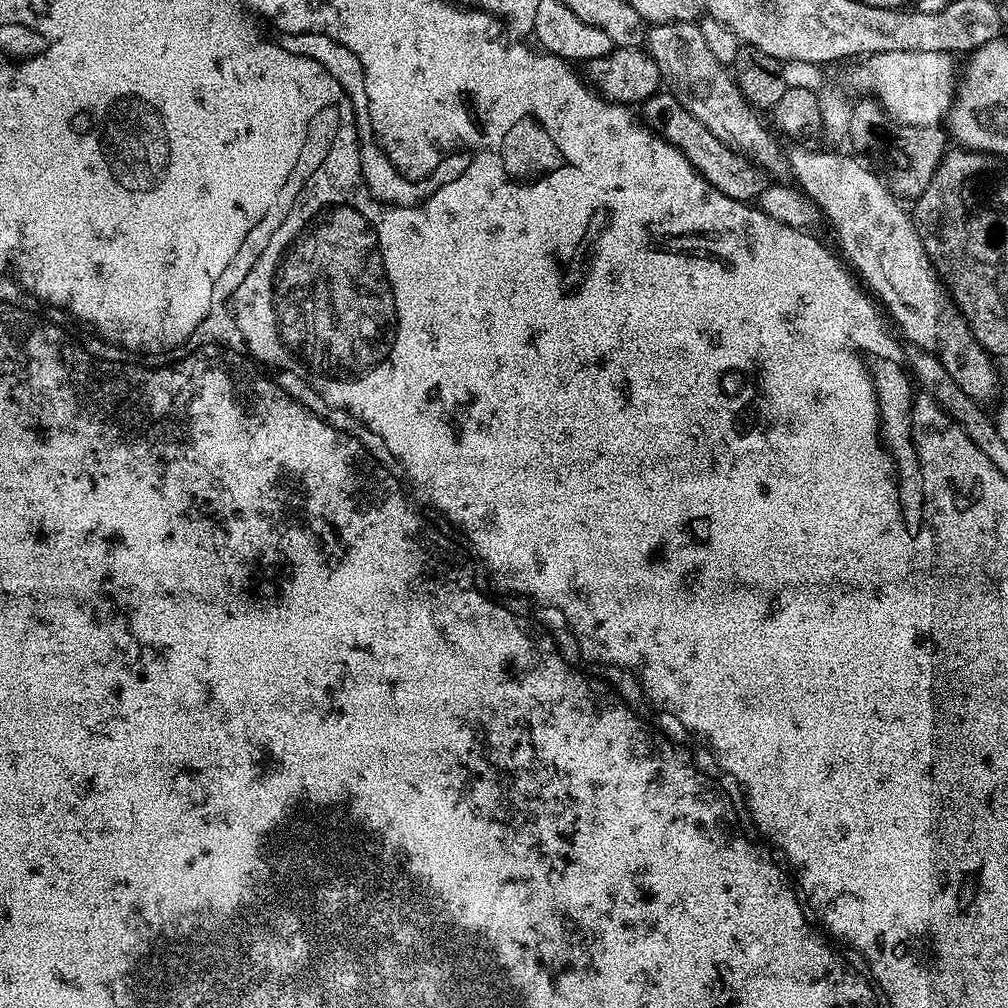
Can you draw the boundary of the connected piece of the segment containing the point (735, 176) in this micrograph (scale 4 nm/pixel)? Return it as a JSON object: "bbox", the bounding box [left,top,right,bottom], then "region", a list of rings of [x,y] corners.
{"bbox":[642,90,766,202],"region":[[[667,90],[657,92],[655,96],[644,101],[642,111],[644,111],[643,123],[657,136],[661,136],[666,142],[678,148],[680,153],[696,167],[696,172],[702,174],[702,178],[706,178],[706,182],[710,182],[712,188],[717,188],[719,192],[726,194],[726,198],[752,202],[763,194],[766,187],[765,173],[721,140],[714,138],[714,134],[710,134],[710,130],[706,130],[706,126],[702,126],[702,122],[698,122],[698,118],[694,118],[690,110],[683,108],[678,98],[674,98],[671,92]]]}

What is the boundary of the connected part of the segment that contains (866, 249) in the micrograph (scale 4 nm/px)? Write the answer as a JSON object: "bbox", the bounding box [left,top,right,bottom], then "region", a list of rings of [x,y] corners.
{"bbox":[786,144,996,402],"region":[[[792,144],[789,149],[786,159],[791,179],[796,179],[799,190],[816,203],[823,219],[832,223],[836,240],[844,251],[843,259],[851,265],[855,275],[863,281],[867,291],[883,305],[886,312],[888,307],[893,322],[904,331],[905,338],[919,351],[931,352],[936,356],[946,368],[946,374],[950,374],[950,378],[954,378],[954,382],[958,382],[958,386],[962,386],[962,390],[966,390],[970,398],[985,402],[992,395],[995,397],[996,368],[992,365],[995,364],[993,357],[980,348],[970,334],[968,324],[944,291],[944,285],[936,277],[932,263],[922,250],[911,215],[906,211],[905,205],[892,195],[889,185],[885,181],[883,184],[866,165],[859,164],[852,156],[843,156],[840,152],[816,152],[820,150],[809,150],[802,144]]]}

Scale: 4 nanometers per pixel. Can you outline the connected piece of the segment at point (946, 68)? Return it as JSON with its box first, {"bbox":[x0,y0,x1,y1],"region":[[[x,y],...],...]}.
{"bbox":[856,51,954,128],"region":[[[895,51],[870,55],[863,61],[864,68],[856,72],[856,84],[869,97],[874,98],[884,110],[889,121],[897,120],[897,125],[905,128],[934,128],[947,117],[954,99],[954,76],[952,80],[952,60],[949,53],[915,53]]]}

